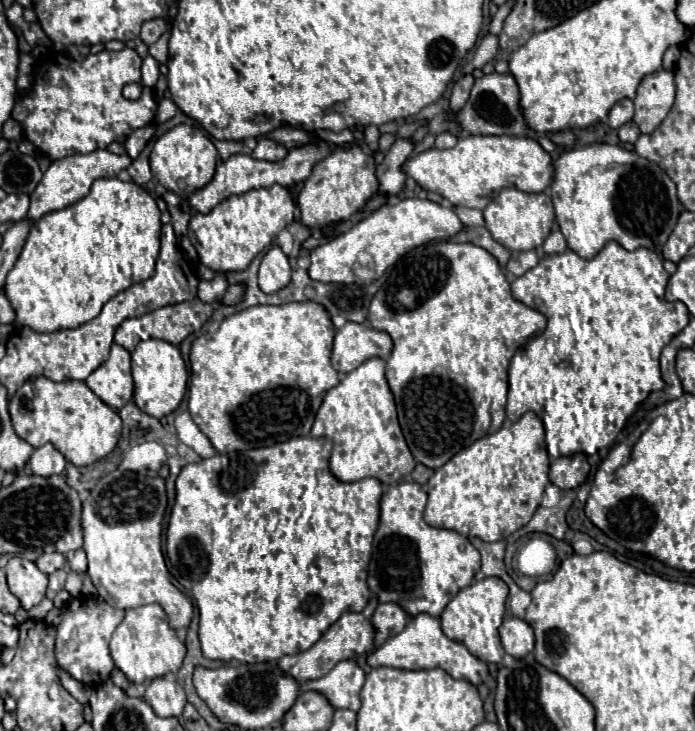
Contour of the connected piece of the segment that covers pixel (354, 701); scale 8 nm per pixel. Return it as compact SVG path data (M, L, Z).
M344 660L338 662L326 676L312 682L302 682L300 692L316 690L324 694L334 708L350 708L356 712L360 708L358 694L362 684L364 684L364 670L354 660Z

